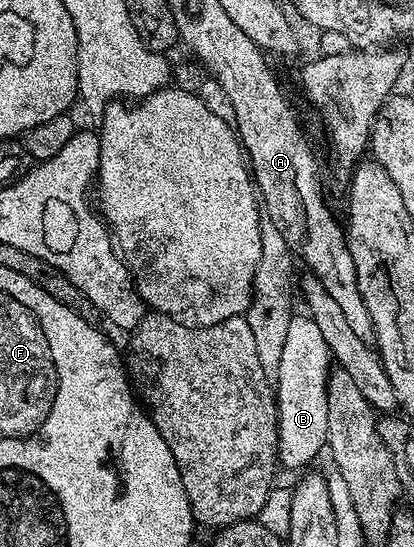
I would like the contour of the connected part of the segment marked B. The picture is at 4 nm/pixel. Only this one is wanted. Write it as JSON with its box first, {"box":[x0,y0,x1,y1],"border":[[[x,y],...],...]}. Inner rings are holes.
{"box":[276,314,332,469],"border":[[[295,314],[288,322],[288,334],[280,357],[276,381],[278,401],[278,463],[284,469],[300,468],[326,448],[328,434],[328,398],[326,382],[332,371],[328,343],[306,314]]]}

